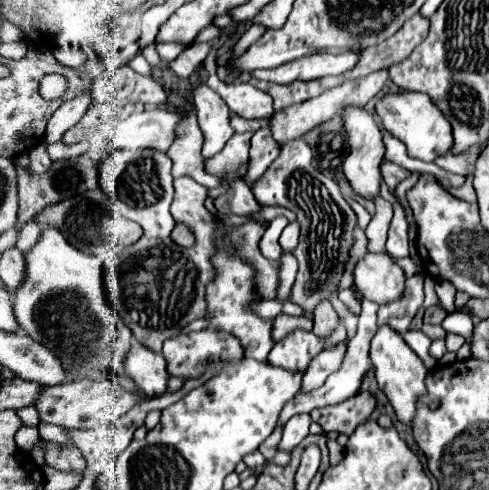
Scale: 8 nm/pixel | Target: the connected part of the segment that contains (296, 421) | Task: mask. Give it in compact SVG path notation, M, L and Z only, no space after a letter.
M298 414L288 420L282 432L282 440L278 444L278 450L292 452L306 436L308 436L308 426L310 426L310 414Z

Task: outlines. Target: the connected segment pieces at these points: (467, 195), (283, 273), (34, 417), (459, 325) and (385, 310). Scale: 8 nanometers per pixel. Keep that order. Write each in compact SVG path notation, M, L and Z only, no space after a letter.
M468 178L468 182L464 184L464 186L460 186L459 188L448 188L449 193L456 198L460 198L460 200L464 200L464 202L472 202L472 180Z
M282 254L280 258L280 288L278 288L278 296L288 294L294 280L296 280L296 272L298 272L298 262L292 254Z
M26 406L22 410L18 410L18 416L20 420L26 424L26 426L38 426L40 418L38 418L38 410L34 406Z
M450 312L444 320L442 320L442 328L450 334L460 334L464 338L470 338L472 336L472 316L470 314L464 314L464 312Z
M420 276L408 278L402 298L398 298L396 302L390 302L388 306L380 306L380 310L378 310L378 326L388 324L398 334L404 334L410 328L410 322L414 320L418 308L424 302L422 282L424 280Z

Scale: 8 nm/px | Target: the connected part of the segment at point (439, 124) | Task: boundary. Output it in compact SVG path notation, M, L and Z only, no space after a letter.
M406 90L388 92L378 100L376 114L382 122L382 128L390 132L394 138L398 138L400 142L404 142L408 148L408 156L412 158L432 162L434 158L446 154L448 148L452 146L450 122L444 118L444 114L436 108L436 104L426 94L406 92Z

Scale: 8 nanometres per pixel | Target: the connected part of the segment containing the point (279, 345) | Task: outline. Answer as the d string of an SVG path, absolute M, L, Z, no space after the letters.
M338 324L328 338L316 338L314 332L296 330L286 338L282 338L280 342L276 342L272 354L268 354L268 360L270 364L280 366L284 370L306 370L308 362L316 354L320 354L320 350L340 344L344 338L346 338L346 328L342 324Z

